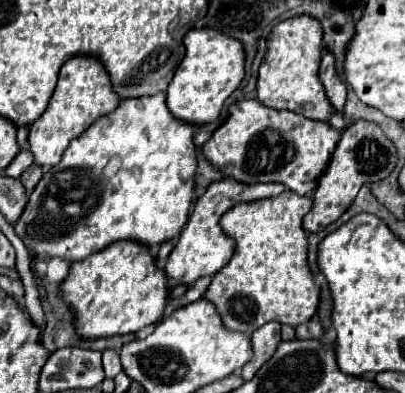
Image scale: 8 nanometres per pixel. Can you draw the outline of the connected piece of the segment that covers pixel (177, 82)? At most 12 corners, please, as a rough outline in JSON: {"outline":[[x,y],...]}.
{"outline":[[191,29],[167,89],[177,119],[219,117],[245,77],[245,49]]}

